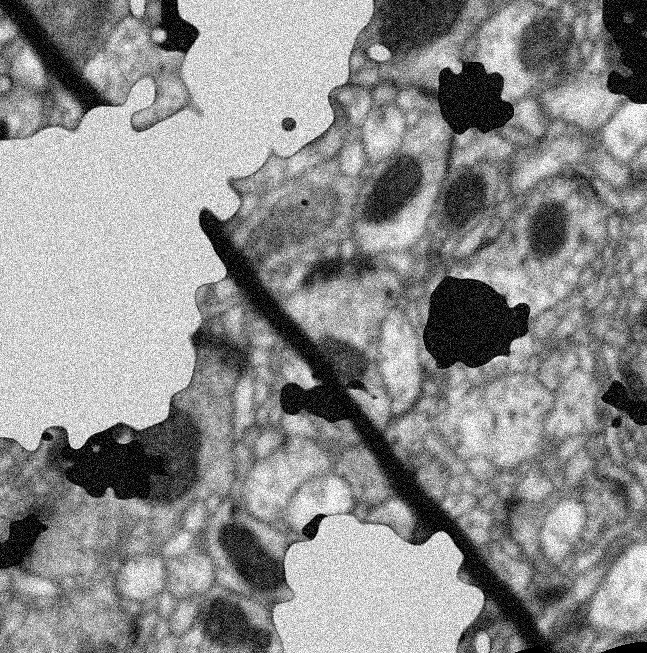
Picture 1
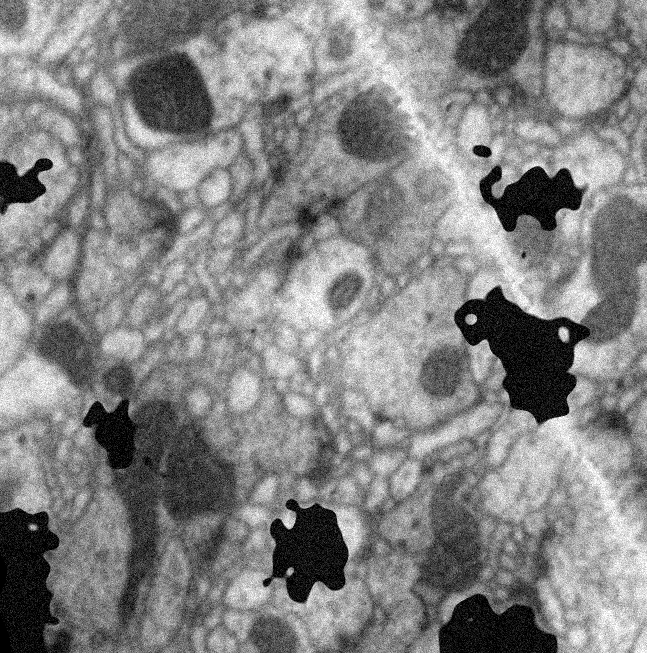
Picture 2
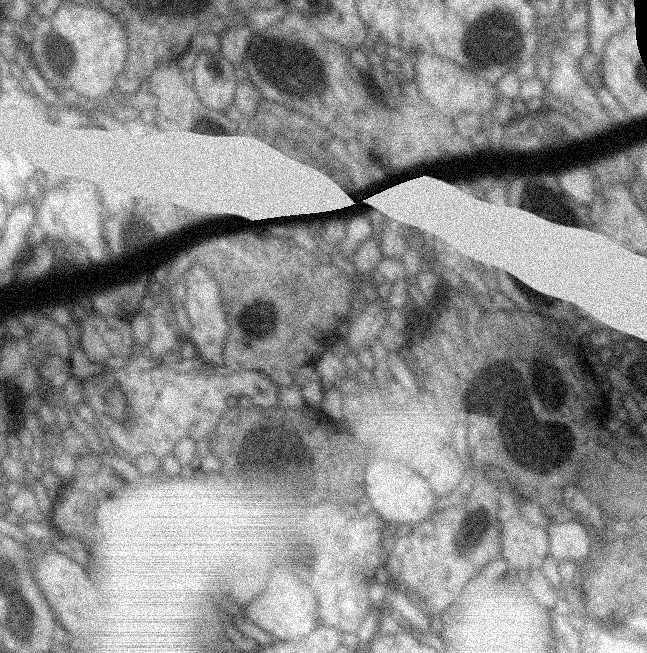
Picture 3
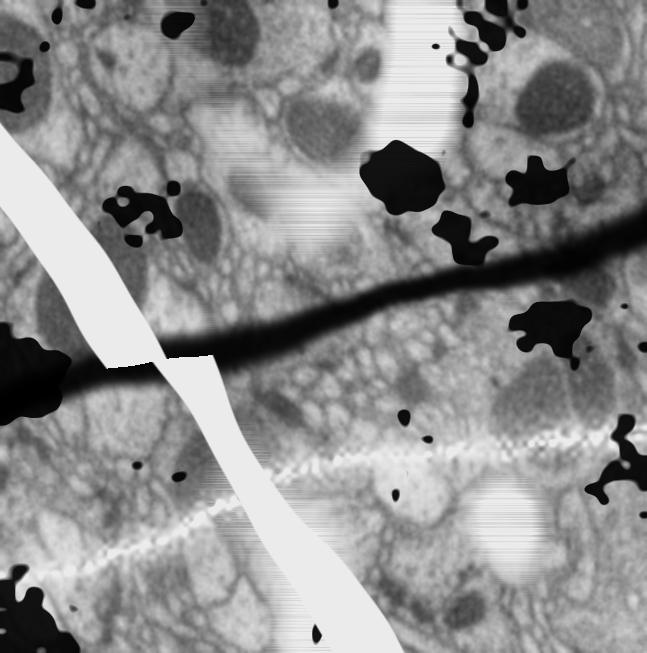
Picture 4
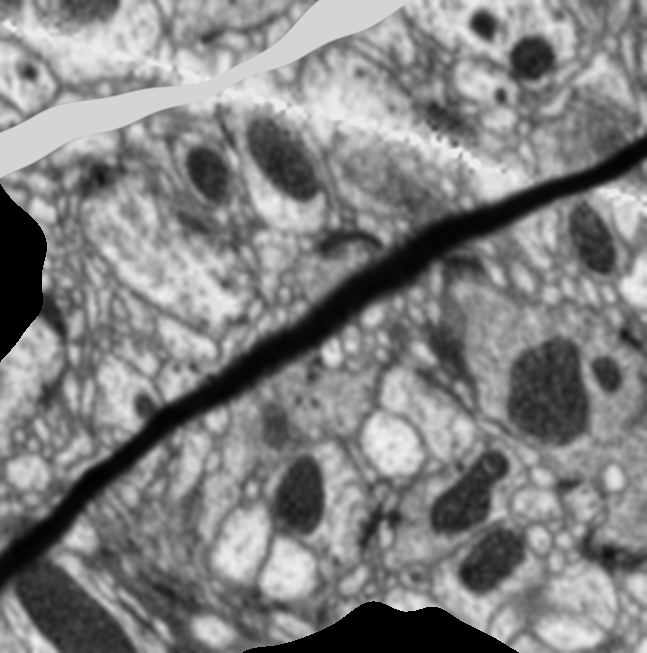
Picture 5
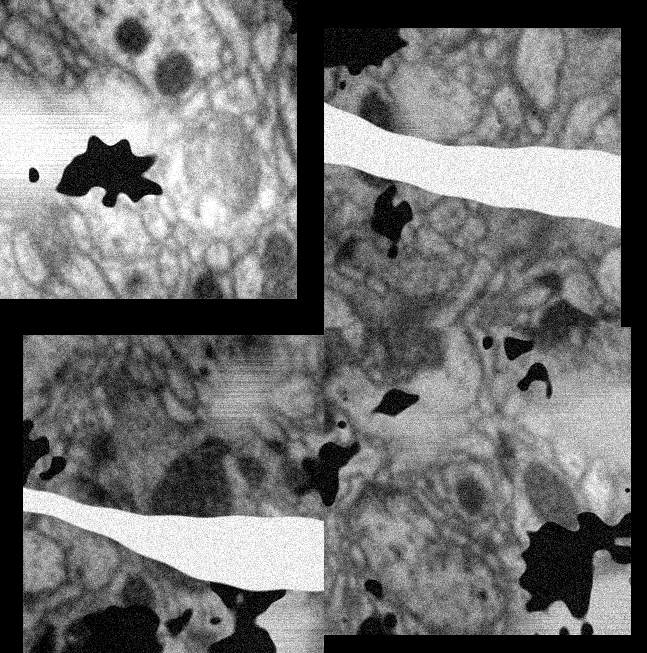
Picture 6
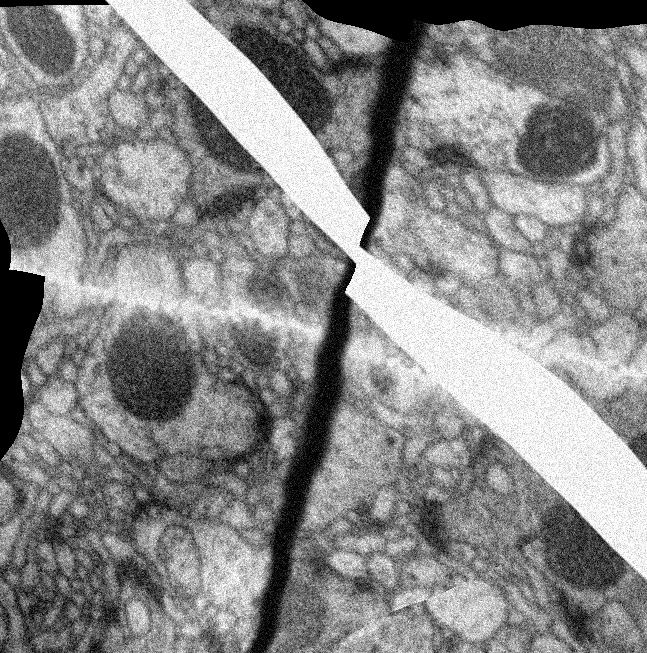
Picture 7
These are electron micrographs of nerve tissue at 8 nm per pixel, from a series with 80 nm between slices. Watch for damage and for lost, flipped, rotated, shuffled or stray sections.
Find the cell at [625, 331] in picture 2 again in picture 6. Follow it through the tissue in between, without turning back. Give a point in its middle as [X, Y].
[453, 594]

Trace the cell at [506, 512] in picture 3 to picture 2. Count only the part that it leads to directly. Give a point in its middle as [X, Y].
[252, 589]

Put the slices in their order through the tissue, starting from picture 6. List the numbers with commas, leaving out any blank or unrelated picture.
6, 5, 1, 3, 4, 7, 2

